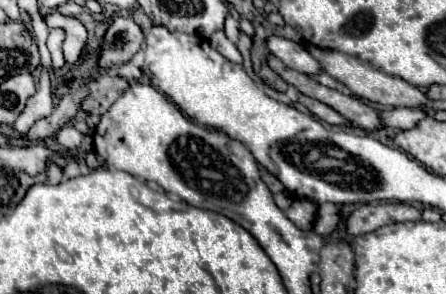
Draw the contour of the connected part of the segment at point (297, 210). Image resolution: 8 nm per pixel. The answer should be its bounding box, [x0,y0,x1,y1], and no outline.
[286,199,316,231]

